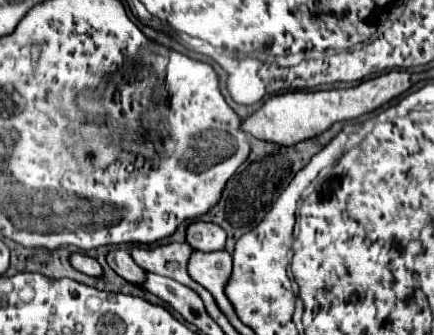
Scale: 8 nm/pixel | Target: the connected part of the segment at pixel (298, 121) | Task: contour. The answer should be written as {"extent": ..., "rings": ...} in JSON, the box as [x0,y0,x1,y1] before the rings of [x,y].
{"extent":[241,70,411,146],"rings":[[[393,70],[393,72],[381,74],[377,78],[363,80],[361,84],[357,84],[353,88],[333,88],[333,90],[317,90],[317,92],[301,92],[301,90],[283,92],[283,94],[271,96],[255,114],[245,118],[241,128],[243,128],[243,132],[247,132],[259,140],[289,146],[289,144],[297,144],[301,140],[307,140],[307,138],[313,138],[313,136],[325,132],[335,122],[359,118],[367,112],[373,112],[379,106],[387,104],[389,100],[401,96],[409,88],[411,88],[411,74]]]}

